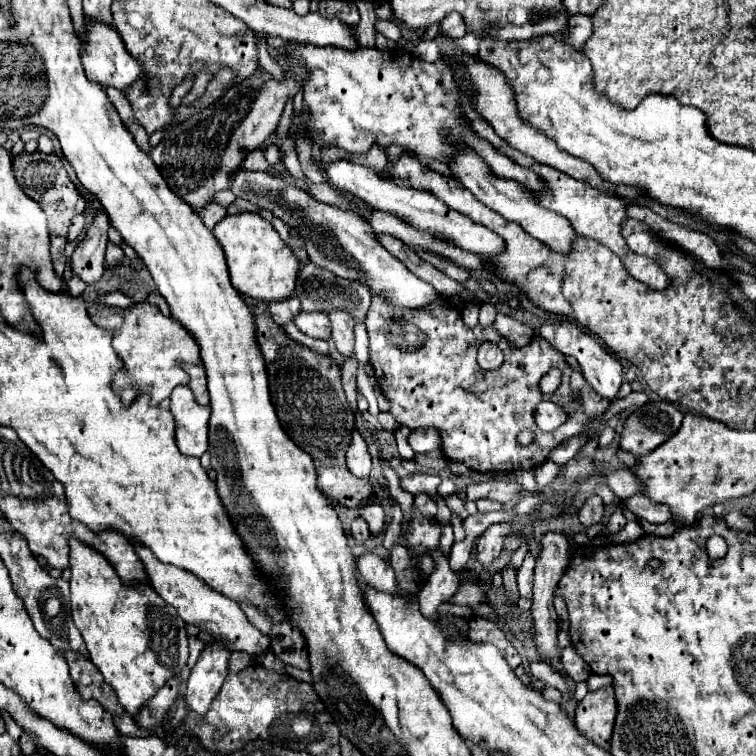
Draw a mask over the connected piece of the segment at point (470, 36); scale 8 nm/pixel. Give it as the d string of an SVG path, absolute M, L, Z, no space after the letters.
M467 33L460 39L454 39L449 36L446 37L450 38L450 42L452 42L452 44L460 46L460 48L462 48L462 50L464 50L465 52L468 52L468 54L475 55L479 50L480 40L473 33Z

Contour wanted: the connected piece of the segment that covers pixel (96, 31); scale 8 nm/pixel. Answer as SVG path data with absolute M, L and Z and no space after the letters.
M86 22L86 30L88 30L88 36L86 36L86 42L84 42L84 48L86 48L86 52L84 52L84 70L86 70L86 76L90 80L98 82L104 88L112 86L112 88L118 88L122 92L126 88L130 88L134 82L146 80L144 66L126 50L124 40L120 38L116 28Z

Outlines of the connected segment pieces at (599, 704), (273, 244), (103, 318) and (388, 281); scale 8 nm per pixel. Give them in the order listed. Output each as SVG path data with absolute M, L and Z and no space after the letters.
M606 686L586 694L586 698L576 708L574 722L580 734L594 740L600 748L610 750L616 712L618 702L614 696L614 688Z
M242 212L222 218L214 226L214 236L220 242L230 270L232 286L250 298L276 302L294 294L294 282L300 270L300 262L292 250L280 240L278 232L260 214Z
M86 302L86 306L90 318L100 328L112 332L112 348L118 352L128 370L128 374L114 376L114 388L122 396L124 404L130 404L140 392L150 392L152 406L158 406L178 384L188 384L190 376L182 364L202 364L196 338L178 320L164 316L156 306L148 302L132 304L128 308L98 306L94 302Z
M240 168L232 174L232 188L238 198L250 200L264 210L270 210L274 216L284 220L288 226L298 228L302 240L306 242L306 250L316 266L334 272L340 278L354 278L368 284L370 292L382 292L396 306L418 308L440 296L428 282L416 278L400 260L388 254L374 236L374 230L352 212L344 212L336 206L318 202L310 198L296 186L286 186L282 178L274 178L266 172L250 172Z

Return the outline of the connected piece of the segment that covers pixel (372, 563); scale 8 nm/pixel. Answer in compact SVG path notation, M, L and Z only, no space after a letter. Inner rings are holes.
M362 554L358 558L358 572L360 572L360 576L358 576L360 582L368 588L374 588L378 592L388 592L392 596L400 592L392 566L386 564L380 556Z

